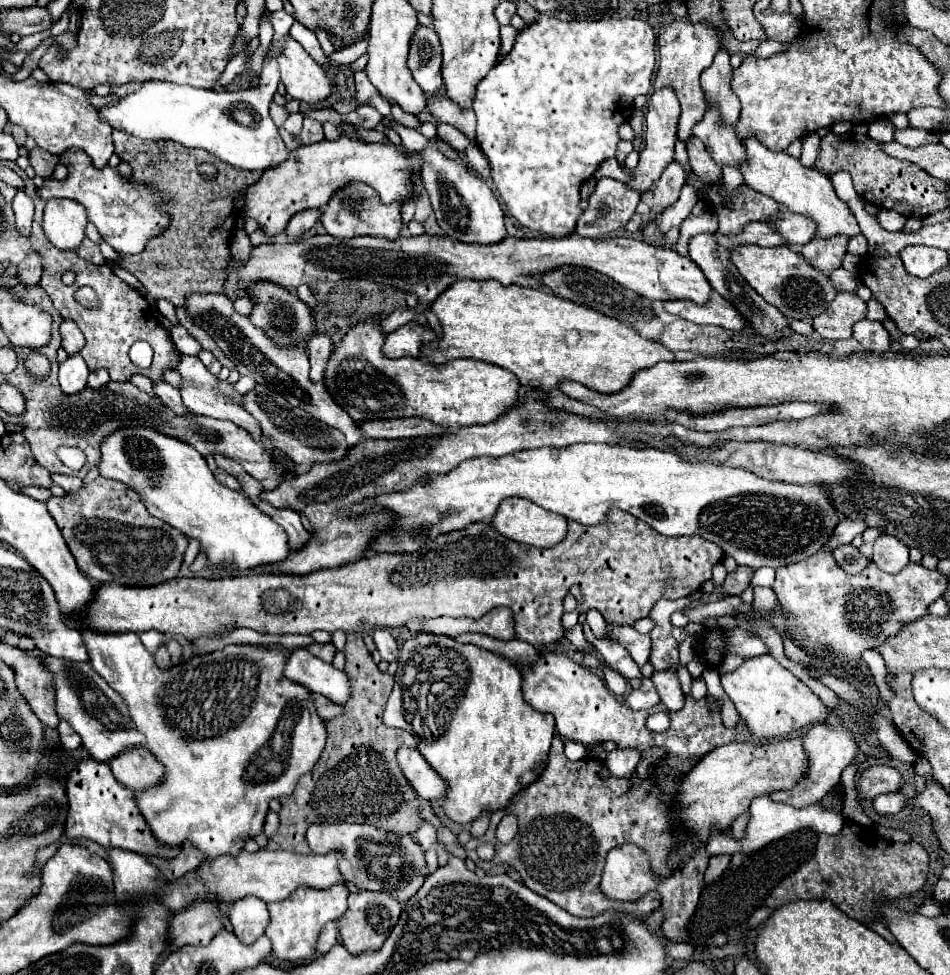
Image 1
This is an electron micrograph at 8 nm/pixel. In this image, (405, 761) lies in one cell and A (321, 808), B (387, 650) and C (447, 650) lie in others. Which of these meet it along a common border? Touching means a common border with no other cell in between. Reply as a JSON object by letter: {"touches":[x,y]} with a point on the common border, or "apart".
{"A":{"touches":[403,770]},"B":"apart","C":{"touches":[436,772]}}

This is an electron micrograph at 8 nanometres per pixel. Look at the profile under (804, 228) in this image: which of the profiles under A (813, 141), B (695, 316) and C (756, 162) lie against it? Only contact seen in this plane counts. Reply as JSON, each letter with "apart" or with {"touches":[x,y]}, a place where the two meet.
{"A":"apart","B":"apart","C":{"touches":[806,216]}}

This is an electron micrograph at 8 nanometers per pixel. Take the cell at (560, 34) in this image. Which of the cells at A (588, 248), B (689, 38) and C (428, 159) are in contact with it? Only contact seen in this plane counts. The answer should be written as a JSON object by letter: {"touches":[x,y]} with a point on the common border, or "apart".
{"A":{"touches":[556,237]},"B":{"touches":[656,40]},"C":{"touches":[498,198]}}

